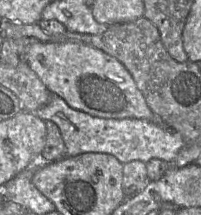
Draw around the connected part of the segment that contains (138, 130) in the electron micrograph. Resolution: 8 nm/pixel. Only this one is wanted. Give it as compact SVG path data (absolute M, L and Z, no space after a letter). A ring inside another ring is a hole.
M52 93L49 102L35 114L44 121L52 121L58 126L65 144L66 157L82 153L105 153L114 156L122 164L134 160L146 163L151 159L173 163L178 152L185 145L177 131L160 122L136 118L96 117L70 107L60 96Z

